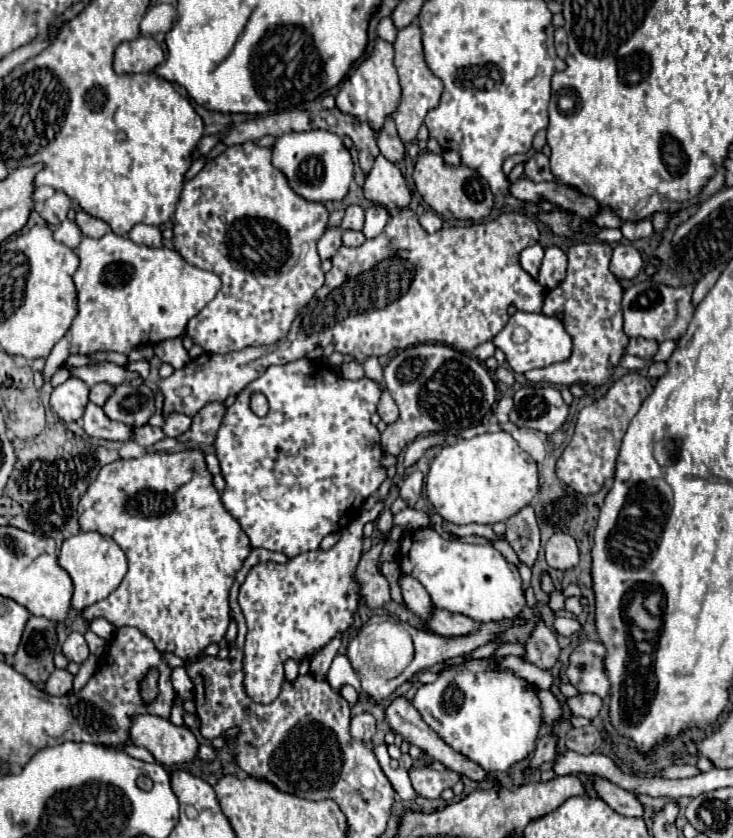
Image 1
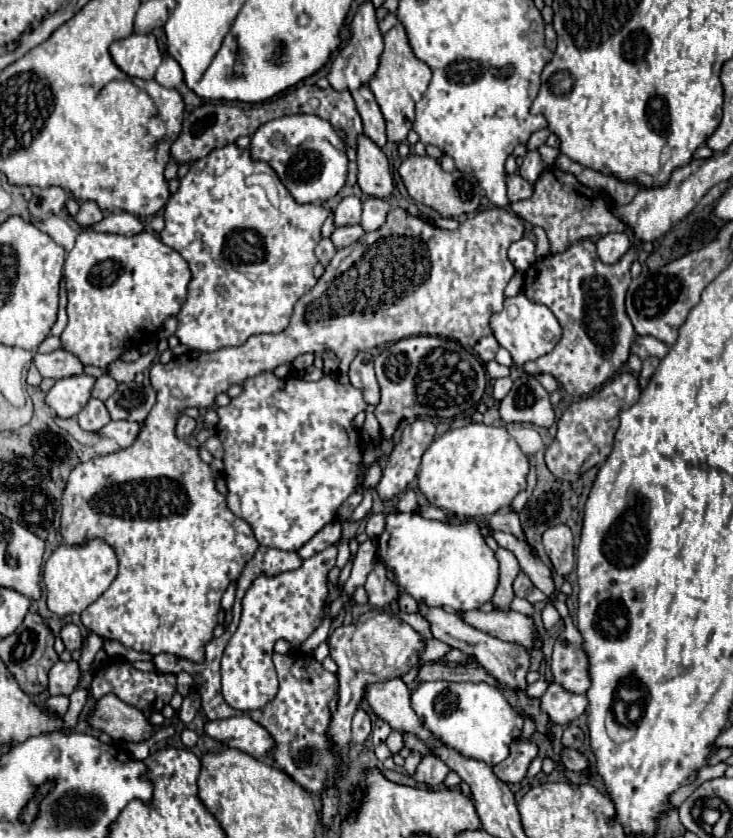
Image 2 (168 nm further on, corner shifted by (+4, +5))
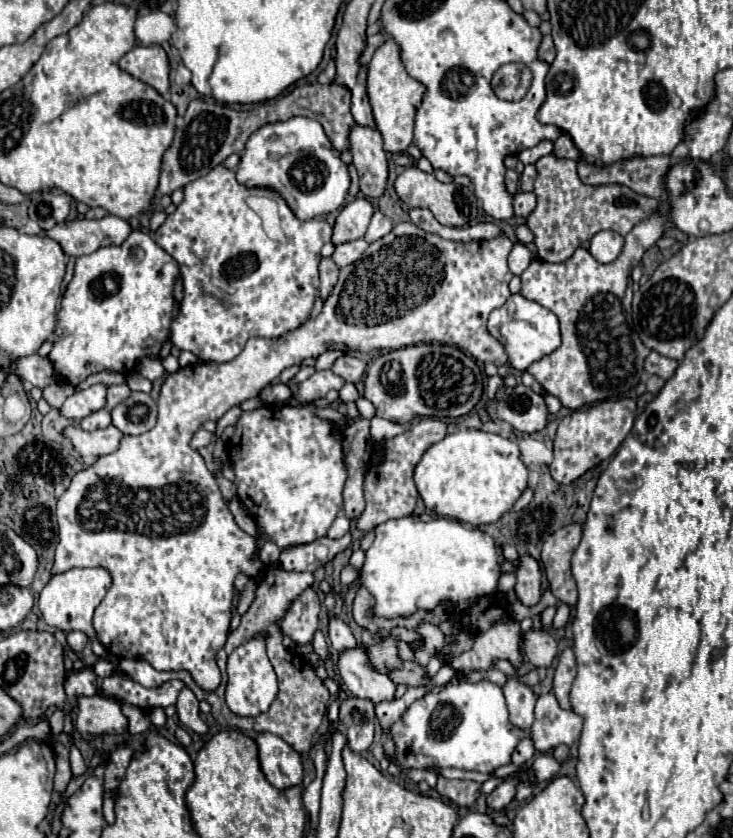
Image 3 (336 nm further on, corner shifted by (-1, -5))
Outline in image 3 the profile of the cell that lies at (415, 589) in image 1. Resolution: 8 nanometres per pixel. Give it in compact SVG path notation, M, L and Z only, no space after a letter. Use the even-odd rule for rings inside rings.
M508 676L506 684L502 686L508 710L510 710L510 722L522 730L530 730L534 722L534 704L536 696L530 686L518 680L518 676Z

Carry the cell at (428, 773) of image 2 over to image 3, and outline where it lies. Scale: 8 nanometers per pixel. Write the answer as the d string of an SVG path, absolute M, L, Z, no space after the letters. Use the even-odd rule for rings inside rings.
M440 776L438 784L436 784L436 792L442 798L448 798L450 802L454 802L458 806L472 806L474 800L478 798L480 784L470 782L470 780L446 780Z

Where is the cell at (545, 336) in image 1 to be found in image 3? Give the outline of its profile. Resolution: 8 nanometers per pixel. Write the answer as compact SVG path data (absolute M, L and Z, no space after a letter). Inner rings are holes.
M520 294L510 296L510 300L502 308L496 308L490 314L488 332L504 346L510 366L520 370L520 372L524 372L532 362L538 362L544 356L552 354L562 342L556 314L542 308L540 304L536 304L532 300L526 300Z

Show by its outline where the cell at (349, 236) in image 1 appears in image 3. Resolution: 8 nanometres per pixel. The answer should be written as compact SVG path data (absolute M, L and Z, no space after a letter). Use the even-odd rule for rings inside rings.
M364 238L352 240L352 242L344 242L344 244L338 244L338 246L336 246L336 252L332 254L332 258L334 258L334 262L336 262L340 268L344 268L344 266L356 262L366 248L368 248L368 242L366 242Z

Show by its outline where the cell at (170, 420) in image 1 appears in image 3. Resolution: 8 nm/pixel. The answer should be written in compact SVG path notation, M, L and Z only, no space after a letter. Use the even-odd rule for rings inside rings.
M200 428L200 430L192 436L190 446L192 446L192 448L202 448L202 446L208 446L208 444L210 444L210 440L212 440L212 434L210 434L210 432L206 432L204 428Z

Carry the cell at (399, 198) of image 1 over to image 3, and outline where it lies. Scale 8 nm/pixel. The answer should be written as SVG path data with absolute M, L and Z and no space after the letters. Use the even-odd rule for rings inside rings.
M354 126L350 144L354 166L360 176L360 192L368 198L380 198L388 180L388 158L382 148L382 136L378 130Z

